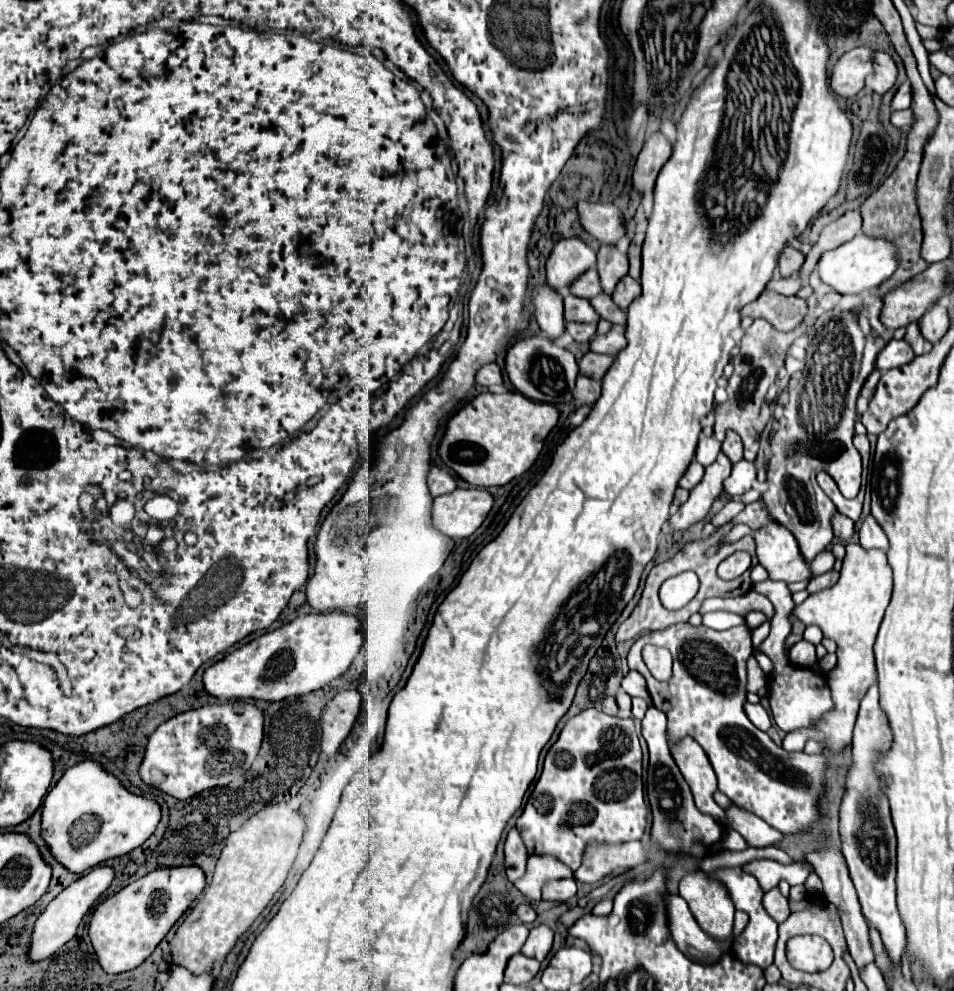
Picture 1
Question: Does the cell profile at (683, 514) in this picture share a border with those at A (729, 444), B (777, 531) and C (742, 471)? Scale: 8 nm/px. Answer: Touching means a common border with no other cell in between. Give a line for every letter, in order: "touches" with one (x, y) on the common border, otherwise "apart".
A: touches (727, 457)
B: apart
C: touches (727, 478)

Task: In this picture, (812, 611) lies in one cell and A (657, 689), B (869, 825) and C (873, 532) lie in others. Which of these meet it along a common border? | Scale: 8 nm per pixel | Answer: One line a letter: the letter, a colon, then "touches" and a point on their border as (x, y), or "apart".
A: touches (790, 751)
B: touches (858, 711)
C: touches (872, 549)

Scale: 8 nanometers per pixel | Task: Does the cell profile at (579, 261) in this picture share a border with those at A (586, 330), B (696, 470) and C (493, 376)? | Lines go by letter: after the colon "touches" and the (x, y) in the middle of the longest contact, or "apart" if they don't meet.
A: apart
B: apart
C: apart

